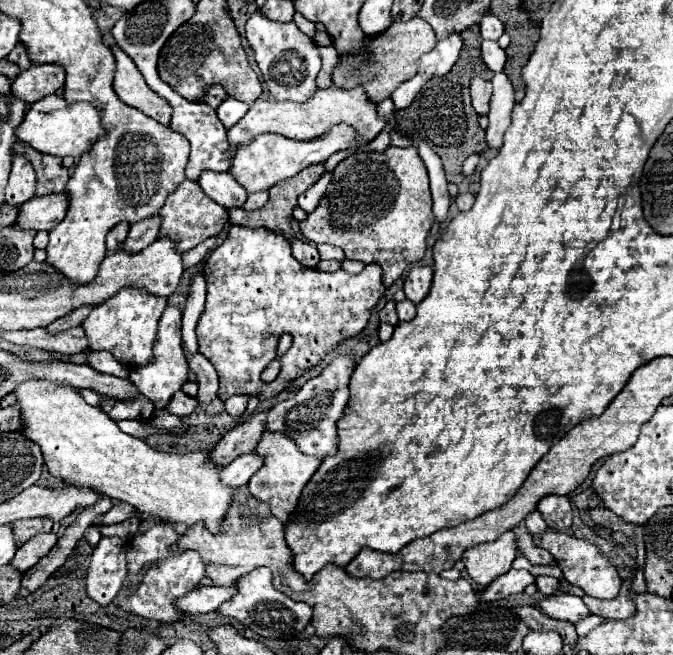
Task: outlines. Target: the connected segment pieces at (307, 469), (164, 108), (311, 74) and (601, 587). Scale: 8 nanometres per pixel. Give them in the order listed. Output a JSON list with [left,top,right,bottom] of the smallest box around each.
[[248,430,322,522],[112,46,172,126],[246,12,320,102],[542,532,622,598]]

